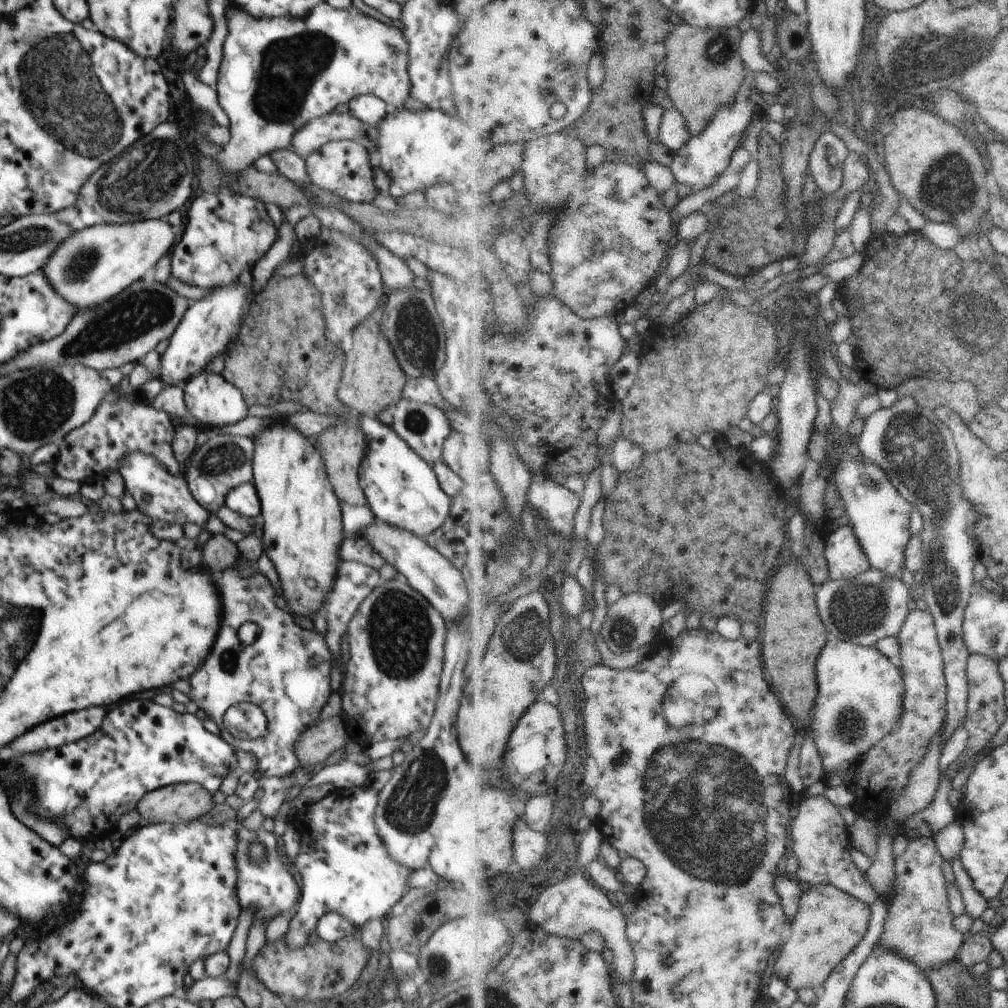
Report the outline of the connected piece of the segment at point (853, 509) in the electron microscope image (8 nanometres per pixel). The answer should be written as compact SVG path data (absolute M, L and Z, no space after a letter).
M844 457L842 462L833 469L838 480L836 483L837 489L843 496L843 502L846 506L846 516L857 532L857 536L866 549L871 563L874 567L886 571L890 576L900 576L901 568L907 562L906 553L909 544L914 537L912 530L910 530L912 528L914 505L909 500L906 500L906 497L896 488L889 472L886 472L886 469L882 468L878 463L860 459L848 460Z

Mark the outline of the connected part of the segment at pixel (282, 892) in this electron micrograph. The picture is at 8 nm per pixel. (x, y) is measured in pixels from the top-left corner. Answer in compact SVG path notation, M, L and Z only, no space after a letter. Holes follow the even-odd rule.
M235 824L238 833L237 852L235 859L237 862L237 897L241 904L241 910L247 906L254 905L257 910L255 921L267 920L269 923L277 915L286 912L296 902L299 889L294 882L294 876L289 870L289 865L284 864L279 854L276 838L272 833L266 832L263 828L257 831L248 829ZM254 844L264 847L265 857L259 863L251 861L249 857L250 847Z

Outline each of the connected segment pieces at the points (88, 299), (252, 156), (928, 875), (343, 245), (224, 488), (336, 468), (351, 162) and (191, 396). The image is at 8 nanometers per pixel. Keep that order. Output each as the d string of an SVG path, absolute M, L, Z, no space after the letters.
M148 219L135 223L76 225L48 257L42 268L50 286L74 306L76 312L100 307L122 290L142 279L172 248L174 234L166 219Z
M327 2L317 4L316 7L314 7L306 16L304 17L274 17L274 18L254 18L251 14L248 14L247 12L244 12L242 9L239 9L238 7L232 7L229 4L229 7L227 8L227 15L226 15L226 24L228 27L228 36L225 38L224 44L223 44L223 57L219 66L219 71L218 71L218 82L217 82L217 96L219 100L219 104L224 110L224 112L227 114L228 118L228 124L229 124L229 129L231 130L231 139L228 144L225 144L223 146L223 149L221 150L220 153L217 154L216 157L214 157L218 162L219 165L223 168L223 175L229 180L227 183L226 188L229 188L229 184L233 183L235 181L235 178L237 177L237 174L240 171L245 171L246 167L249 167L250 165L253 164L253 162L257 159L260 158L261 156L268 155L275 150L281 149L281 148L290 148L291 144L291 138L294 136L294 133L297 130L300 130L306 123L309 123L310 120L324 116L325 114L328 114L329 112L334 111L334 108L338 106L338 104L349 104L350 100L352 100L354 97L360 96L360 95L374 95L377 96L378 98L381 98L386 104L390 104L390 106L394 106L394 108L397 109L402 109L405 106L406 99L410 96L412 96L409 92L411 89L411 80L409 77L409 68L408 68L408 63L409 63L409 44L408 41L406 40L406 37L403 35L403 32L395 27L394 23L391 25L388 25L384 22L381 22L380 20L376 20L376 18L372 18L370 16L367 16L366 14L360 12L360 10L357 10L354 5L350 5L348 8L345 9L337 9L334 8L331 4L328 4Z
M918 837L910 842L906 852L897 857L897 885L895 897L890 901L890 916L885 928L885 933L881 938L881 946L889 951L902 955L905 959L914 961L919 965L924 977L929 976L930 971L942 968L946 963L952 962L956 956L960 944L962 944L962 934L953 927L954 915L948 906L949 896L946 896L946 880L942 874L942 856L940 850L936 850L933 838Z
M323 228L318 237L318 249L301 260L305 264L304 274L322 295L327 339L349 351L353 345L353 332L382 298L383 282L375 256L369 247L363 247L345 234Z
M215 435L198 446L186 462L184 476L188 488L196 502L210 514L216 514L225 506L225 498L231 488L253 482L253 441L238 435Z
M356 423L350 426L343 425L342 428L330 426L329 431L324 430L318 435L316 448L323 458L328 478L333 484L338 500L352 506L366 505L367 498L359 483L361 460L367 449L362 427Z
M348 139L330 141L304 160L310 182L326 189L329 194L338 194L342 198L359 203L371 203L378 194L372 171L374 162L370 159L368 148L360 142Z
M202 371L194 378L188 379L183 387L183 395L188 412L198 424L206 428L221 427L234 424L248 416L247 402L239 388L227 381L222 374Z

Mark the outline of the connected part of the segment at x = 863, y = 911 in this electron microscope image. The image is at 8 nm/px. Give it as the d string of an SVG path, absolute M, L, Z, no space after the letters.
M819 884L811 887L802 897L802 906L800 906L798 916L789 930L787 942L774 967L773 975L780 980L785 980L796 991L804 987L820 991L836 967L840 966L864 940L870 930L873 916L873 908L866 904L866 901L847 893L835 884Z

